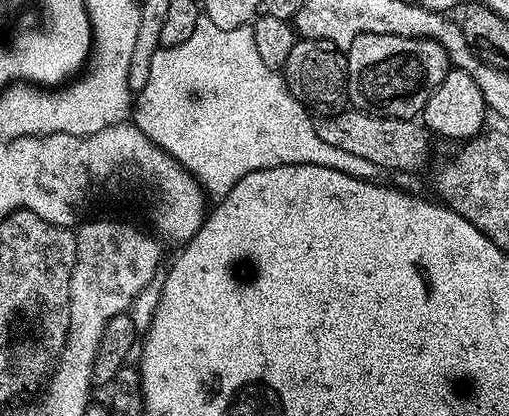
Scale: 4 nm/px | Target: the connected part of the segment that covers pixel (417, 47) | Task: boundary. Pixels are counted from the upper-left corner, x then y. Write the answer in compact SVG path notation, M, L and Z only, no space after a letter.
M364 33L349 44L347 60L348 104L378 117L416 118L451 68L447 51L429 37Z

